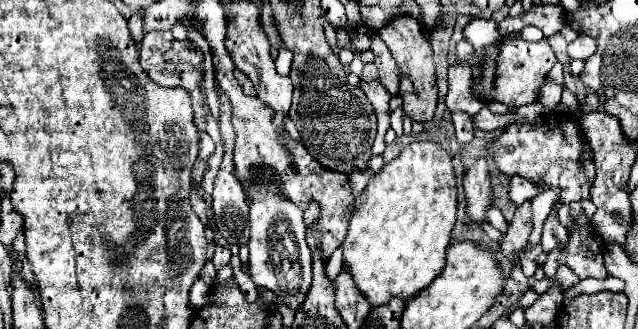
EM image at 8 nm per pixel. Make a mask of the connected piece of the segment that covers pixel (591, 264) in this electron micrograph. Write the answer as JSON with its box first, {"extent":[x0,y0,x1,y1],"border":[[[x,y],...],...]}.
{"extent":[543,212,607,278],"border":[[[585,212],[571,216],[573,226],[569,228],[569,242],[557,250],[551,250],[547,262],[543,264],[545,276],[553,278],[559,266],[569,266],[579,278],[607,278],[607,268],[603,262],[605,242],[591,228]]]}

